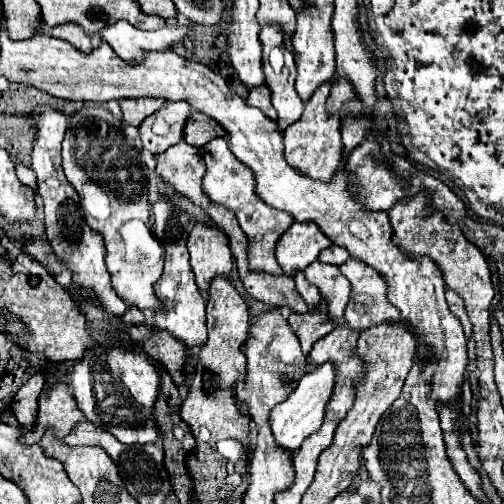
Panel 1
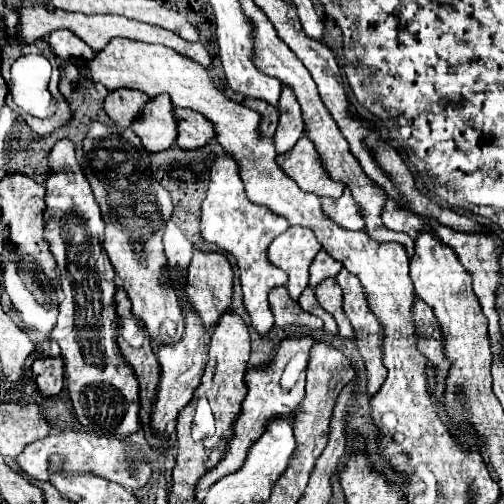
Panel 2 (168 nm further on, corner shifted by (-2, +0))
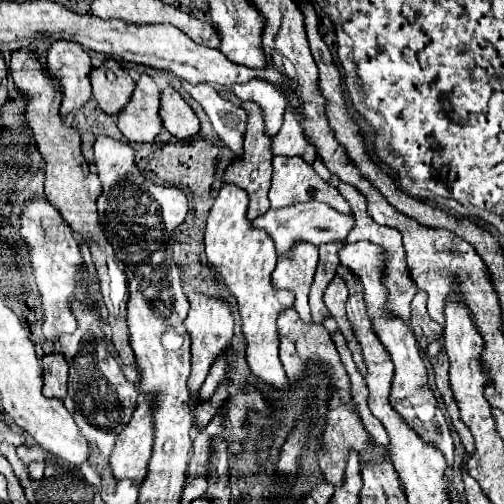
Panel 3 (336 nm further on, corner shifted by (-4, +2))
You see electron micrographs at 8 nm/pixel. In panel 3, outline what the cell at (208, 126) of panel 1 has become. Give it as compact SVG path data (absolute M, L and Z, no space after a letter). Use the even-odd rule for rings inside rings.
M166 86L160 94L160 120L162 126L180 140L190 138L200 130L196 114L172 86Z

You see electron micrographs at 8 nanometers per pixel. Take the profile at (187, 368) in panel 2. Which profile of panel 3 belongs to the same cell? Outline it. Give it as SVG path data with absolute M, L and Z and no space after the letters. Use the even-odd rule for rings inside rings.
M148 400L136 406L128 426L116 436L110 454L110 468L116 480L134 480L136 484L146 476L152 454L152 410Z

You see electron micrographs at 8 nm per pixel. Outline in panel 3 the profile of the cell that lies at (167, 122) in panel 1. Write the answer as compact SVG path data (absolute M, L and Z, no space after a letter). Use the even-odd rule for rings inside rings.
M140 74L132 100L116 114L118 128L128 142L152 142L162 130L158 116L160 88L148 74Z

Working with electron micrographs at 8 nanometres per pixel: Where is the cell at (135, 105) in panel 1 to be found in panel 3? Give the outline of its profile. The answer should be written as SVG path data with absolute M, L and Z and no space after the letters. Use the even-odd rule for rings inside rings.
M106 58L90 72L92 94L106 114L118 114L134 92L134 80L116 60Z

